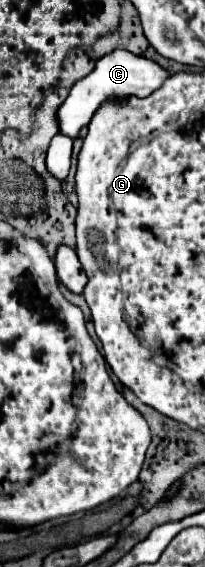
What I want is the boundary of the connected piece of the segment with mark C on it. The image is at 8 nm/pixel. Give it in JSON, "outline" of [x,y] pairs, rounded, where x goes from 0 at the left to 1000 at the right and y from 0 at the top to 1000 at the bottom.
{"outline":[[[590,85],[551,88],[541,95],[473,106],[463,123],[434,134],[366,145],[366,152],[337,159],[327,176],[298,183],[298,190],[278,198],[288,226],[307,236],[376,243],[385,233],[405,226],[424,226],[424,219],[444,215],[473,190],[493,183],[512,183],[522,176],[620,176],[639,169],[707,173],[737,162],[756,162],[795,148],[795,141],[815,141],[815,138],[824,138],[824,127],[785,127],[785,120],[766,120],[766,113],[746,113],[746,106],[649,99],[639,92],[610,92]]]}

